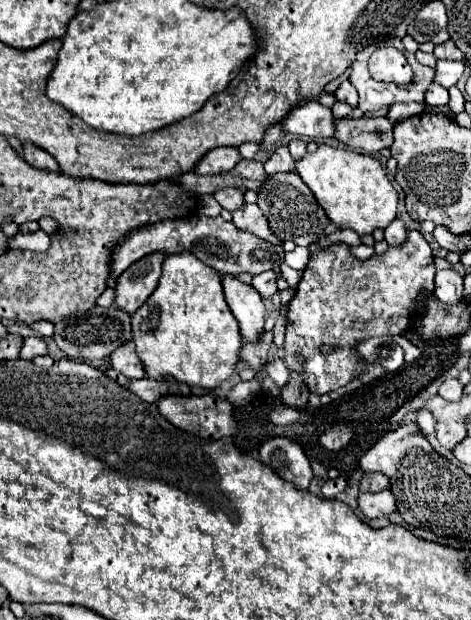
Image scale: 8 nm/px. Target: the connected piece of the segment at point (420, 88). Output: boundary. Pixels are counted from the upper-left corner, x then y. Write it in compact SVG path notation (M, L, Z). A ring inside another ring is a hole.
M389 39L387 41L389 45L393 45L393 47L399 47L401 51L403 51L403 55L407 57L407 61L409 61L409 65L413 67L413 71L415 71L415 77L413 77L413 83L409 83L409 85L393 85L393 83L377 83L375 79L371 79L369 77L369 71L367 71L367 59L371 57L371 53L379 47L377 43L375 45L369 45L367 49L363 49L363 53L359 53L359 57L355 59L355 65L351 65L351 77L349 77L349 81L355 85L355 89L359 91L359 109L361 111L377 111L377 109L387 109L387 107L391 107L393 103L411 103L411 101L417 101L417 103L425 103L425 91L427 91L427 87L433 83L433 75L435 75L435 71L431 69L431 67L425 67L425 65L421 65L417 59L415 59L415 55L413 53L409 53L409 51L405 51L403 49L403 45L401 45L401 39Z

